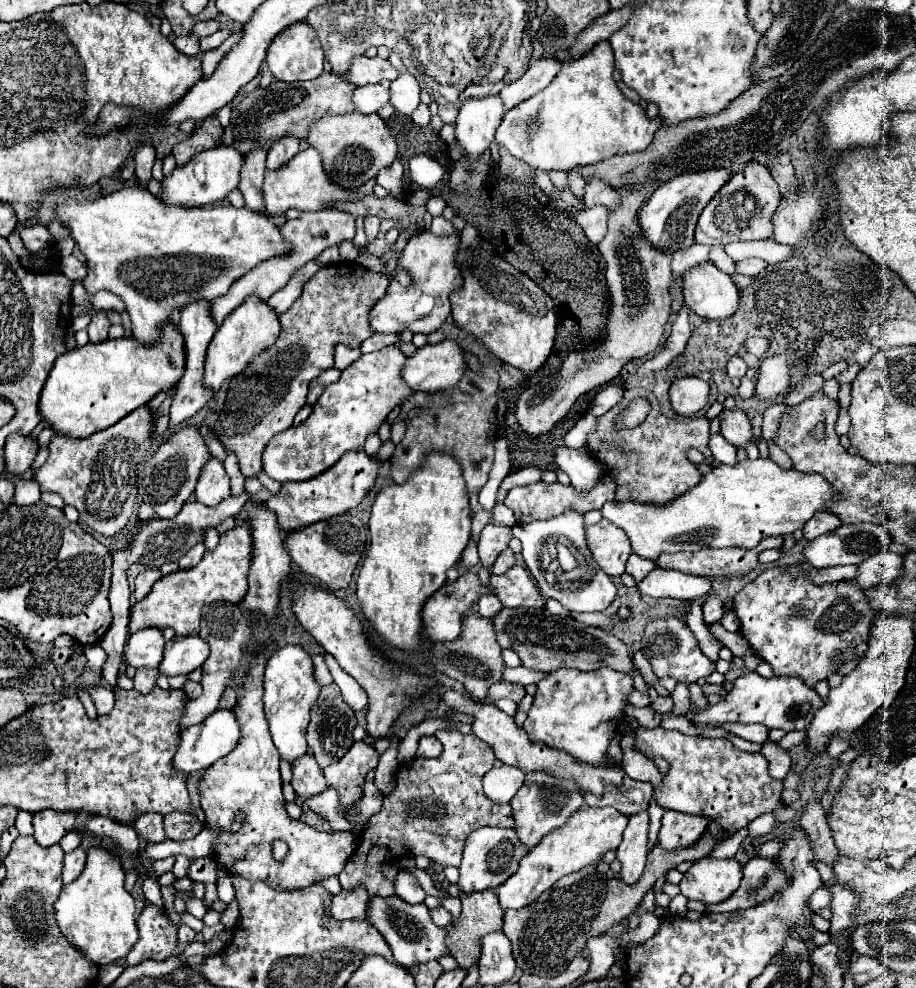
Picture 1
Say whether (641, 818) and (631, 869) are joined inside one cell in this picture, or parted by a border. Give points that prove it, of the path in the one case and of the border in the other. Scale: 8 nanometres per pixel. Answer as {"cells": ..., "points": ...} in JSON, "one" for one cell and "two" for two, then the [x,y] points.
{"cells":"one","points":[[636,843]]}

